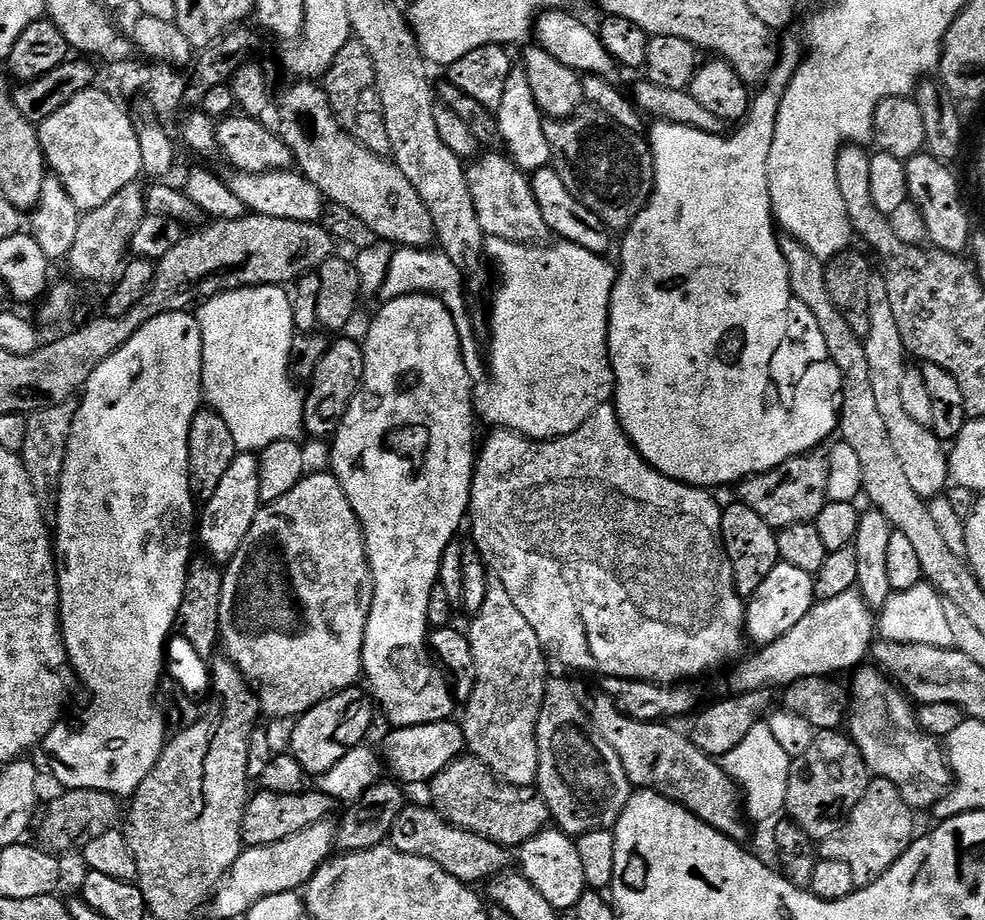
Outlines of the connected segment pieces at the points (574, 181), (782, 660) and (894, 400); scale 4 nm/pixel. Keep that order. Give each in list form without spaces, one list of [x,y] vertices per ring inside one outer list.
[[[595,110],[581,111],[567,120],[549,119],[544,129],[552,151],[551,167],[556,169],[580,204],[598,214],[610,230],[629,228],[648,205],[652,187],[656,185],[649,141]]]
[[[859,591],[838,594],[838,598],[813,604],[806,618],[801,618],[794,630],[773,644],[763,645],[749,660],[741,659],[735,665],[737,668],[729,674],[728,684],[736,694],[763,692],[776,690],[776,687],[779,689],[807,676],[832,678],[837,675],[835,672],[844,672],[847,668],[859,669],[865,663],[863,660],[869,659],[877,632],[877,617]]]
[[[874,274],[870,278],[870,334],[862,339],[866,362],[870,362],[870,383],[874,385],[874,399],[878,402],[878,411],[886,422],[886,430],[890,430],[890,443],[902,461],[906,479],[920,496],[931,498],[941,495],[945,491],[944,487],[949,487],[950,484],[946,444],[938,439],[931,428],[918,426],[918,422],[914,422],[914,418],[910,418],[910,414],[906,414],[902,407],[902,398],[898,393],[906,367],[906,353],[902,334],[898,334],[894,310],[890,307],[890,294],[886,294],[886,282],[880,274]]]

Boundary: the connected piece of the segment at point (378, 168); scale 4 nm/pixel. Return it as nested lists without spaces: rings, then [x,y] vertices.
[[[244,63],[237,67],[230,83],[239,111],[260,121],[270,134],[290,146],[295,167],[324,195],[325,201],[358,214],[376,237],[389,240],[392,246],[426,248],[436,240],[430,210],[426,210],[418,190],[410,186],[410,178],[391,159],[371,152],[340,125],[319,83],[296,82],[281,96],[275,96],[263,66]]]

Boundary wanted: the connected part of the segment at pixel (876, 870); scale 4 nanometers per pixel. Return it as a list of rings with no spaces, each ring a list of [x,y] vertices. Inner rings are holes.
[[[873,779],[869,783],[866,794],[858,802],[858,806],[854,806],[854,810],[848,813],[842,826],[833,836],[828,836],[818,848],[818,855],[822,860],[833,860],[834,862],[846,862],[846,866],[850,866],[850,870],[854,870],[854,882],[857,888],[864,888],[868,884],[873,884],[876,878],[888,869],[894,866],[894,862],[898,862],[898,858],[902,858],[902,854],[912,845],[913,840],[917,839],[916,820],[913,809],[909,808],[907,802],[902,798],[900,787],[889,780]]]

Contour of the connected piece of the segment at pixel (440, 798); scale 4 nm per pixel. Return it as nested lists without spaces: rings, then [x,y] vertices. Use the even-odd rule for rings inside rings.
[[[465,754],[450,766],[446,766],[446,770],[442,770],[430,781],[431,788],[431,807],[439,812],[443,820],[453,824],[455,828],[473,832],[482,838],[490,838],[495,844],[500,844],[509,850],[519,849],[521,844],[543,832],[550,824],[546,802],[535,787],[519,788],[508,784],[505,780],[500,780],[482,761],[471,754]]]

